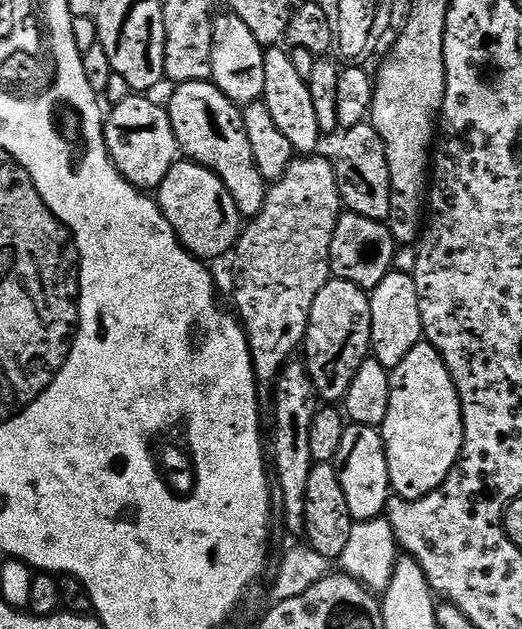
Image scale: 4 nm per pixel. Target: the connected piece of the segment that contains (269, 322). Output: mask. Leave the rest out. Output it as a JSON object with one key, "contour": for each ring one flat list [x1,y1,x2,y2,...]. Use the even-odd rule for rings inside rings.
{"contour":[[321,154,303,155,295,157,288,165,288,169,279,179,273,180,269,184,266,200,262,206,262,211,256,218,249,220,243,226,238,242,232,252,232,260,234,259,234,283,238,288,234,291,234,303,238,306,236,310,237,318,243,327,246,328,246,340,250,346,250,356,252,357,252,365,254,366,254,377,262,385,273,385,277,383,279,375,285,369,286,364,295,358,296,352,303,346,306,335,306,327,309,325,309,314,312,313,312,303,316,299,316,295,320,293,324,285,332,278,330,273,330,246,332,245,332,233,336,229,336,221,338,216,342,214,344,208,342,198,338,195,338,178,334,172,334,163,331,160,321,159]]}

